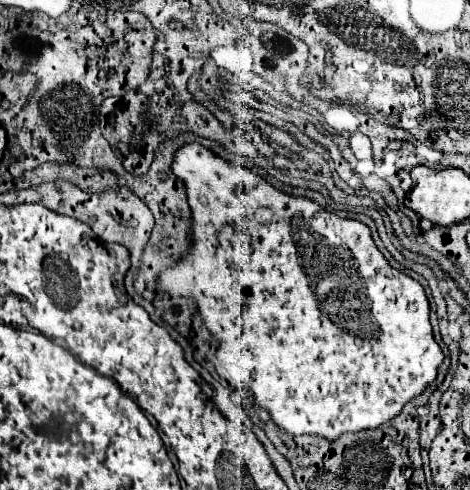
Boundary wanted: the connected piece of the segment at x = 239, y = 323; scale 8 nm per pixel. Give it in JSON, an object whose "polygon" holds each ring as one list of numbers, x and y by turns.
{"polygon":[[187,142,173,154,171,172,185,184,185,190,187,190,187,202,191,208,191,230,189,230,191,242,189,242,187,250,183,252,184,257,179,258,173,266,169,266,165,272,161,272,157,276,155,290,165,292,169,296,195,298,197,310,199,310,199,316,201,316,205,328,211,332,211,336,215,336,219,340,219,350,217,350,219,362,223,364,223,368,227,370,229,376,239,376,239,386,249,388,253,392,257,406,267,410,269,416,273,418,273,422,281,430,285,430,293,436,315,434,315,436,321,436,329,442,341,438,347,432,375,430,375,428,391,422,393,418,397,418,401,414,401,408,417,394,423,394,423,390,437,378,437,368,441,366,445,356,433,338,433,330,429,324,429,302,423,292,423,286,417,280,409,278,407,274,389,266,385,256,377,250,377,246,371,238,369,226,365,226,359,220,341,218,337,214,331,214,307,196,289,196,289,194,277,190,275,186,271,186,265,178,253,174,249,168,235,166,231,160,225,160,225,158,213,154,209,148,201,146,199,142]]}

